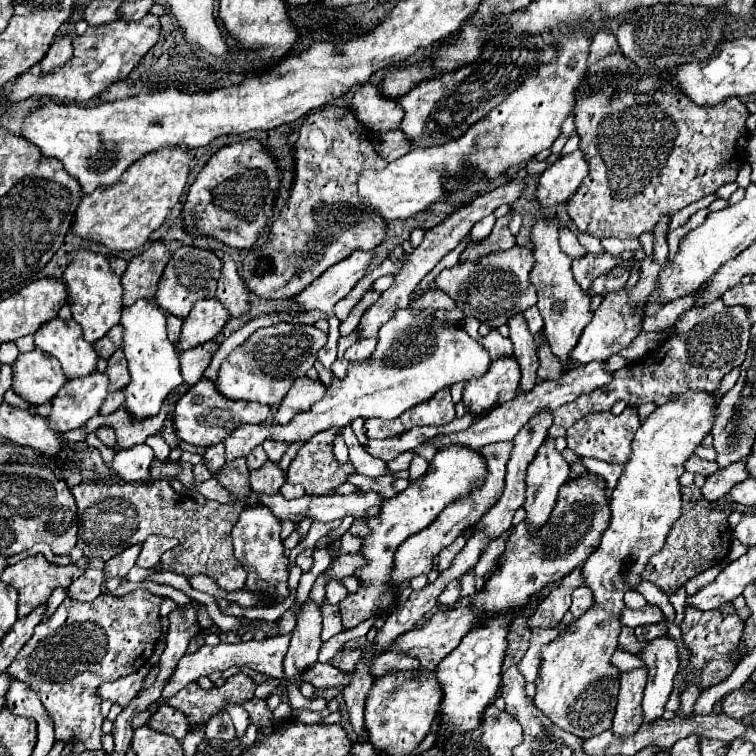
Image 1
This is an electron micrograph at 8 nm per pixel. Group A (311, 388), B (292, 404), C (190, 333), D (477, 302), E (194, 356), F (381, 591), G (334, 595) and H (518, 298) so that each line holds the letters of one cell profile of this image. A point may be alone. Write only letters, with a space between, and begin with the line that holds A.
A B
C
D H
E
F
G

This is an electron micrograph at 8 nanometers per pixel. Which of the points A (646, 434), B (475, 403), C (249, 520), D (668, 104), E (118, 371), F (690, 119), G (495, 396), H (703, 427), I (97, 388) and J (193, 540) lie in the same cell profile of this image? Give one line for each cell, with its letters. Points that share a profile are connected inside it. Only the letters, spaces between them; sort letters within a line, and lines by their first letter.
A H
B G
C
D F
E
I
J

